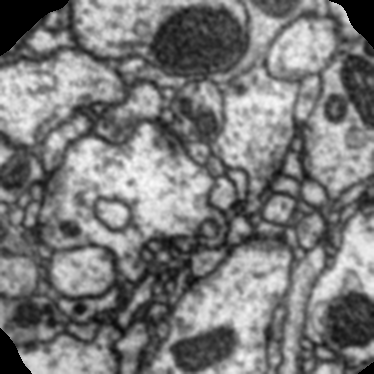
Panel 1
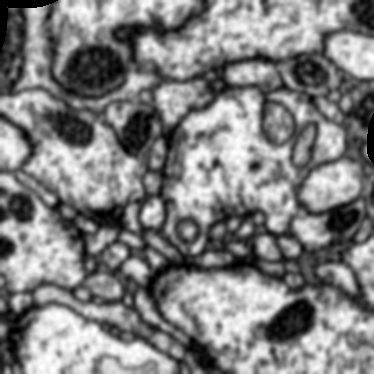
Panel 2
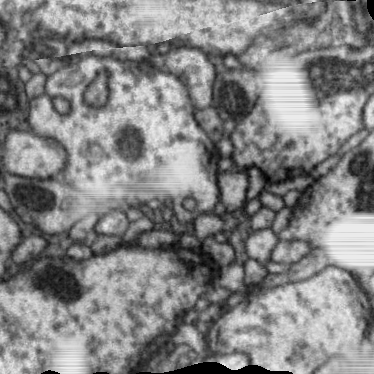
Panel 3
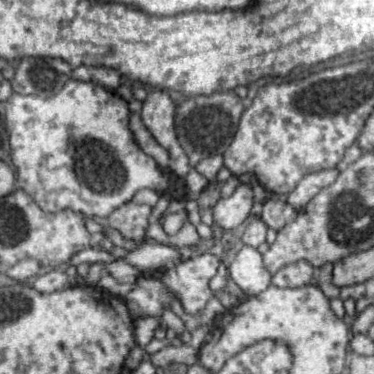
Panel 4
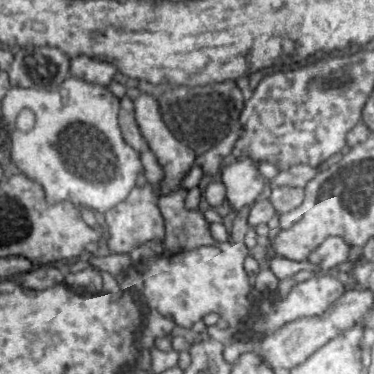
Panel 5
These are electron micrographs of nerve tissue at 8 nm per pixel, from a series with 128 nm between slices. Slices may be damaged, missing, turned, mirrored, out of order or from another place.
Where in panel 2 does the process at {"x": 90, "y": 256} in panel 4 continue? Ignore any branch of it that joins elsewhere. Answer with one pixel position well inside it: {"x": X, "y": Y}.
{"x": 289, "y": 247}

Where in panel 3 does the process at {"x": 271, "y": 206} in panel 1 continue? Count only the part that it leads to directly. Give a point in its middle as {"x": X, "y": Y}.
{"x": 264, "y": 218}

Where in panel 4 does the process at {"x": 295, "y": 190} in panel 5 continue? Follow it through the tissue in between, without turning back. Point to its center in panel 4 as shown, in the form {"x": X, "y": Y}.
{"x": 276, "y": 215}

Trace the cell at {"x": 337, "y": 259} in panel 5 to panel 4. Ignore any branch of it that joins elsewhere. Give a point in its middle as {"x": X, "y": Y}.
{"x": 299, "y": 275}

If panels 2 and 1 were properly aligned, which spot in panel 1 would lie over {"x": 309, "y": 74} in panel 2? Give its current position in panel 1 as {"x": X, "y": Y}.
{"x": 21, "y": 170}

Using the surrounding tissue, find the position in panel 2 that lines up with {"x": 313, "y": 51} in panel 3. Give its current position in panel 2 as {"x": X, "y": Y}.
{"x": 57, "y": 82}

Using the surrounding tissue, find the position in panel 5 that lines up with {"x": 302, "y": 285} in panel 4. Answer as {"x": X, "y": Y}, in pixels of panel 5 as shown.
{"x": 326, "y": 268}

